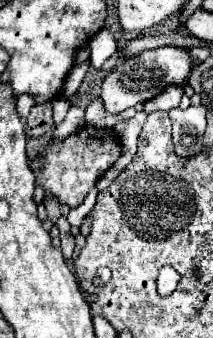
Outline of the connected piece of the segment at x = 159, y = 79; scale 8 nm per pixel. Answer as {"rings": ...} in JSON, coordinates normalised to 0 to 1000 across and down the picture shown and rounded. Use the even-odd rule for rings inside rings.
{"rings":[[[742,139],[667,151],[657,163],[601,169],[563,180],[526,216],[498,222],[469,293],[488,299],[488,317],[507,334],[573,334],[601,317],[629,317],[638,305],[685,305],[695,293],[761,275],[789,251],[864,251],[892,228],[911,186],[873,145],[845,139]]]}

